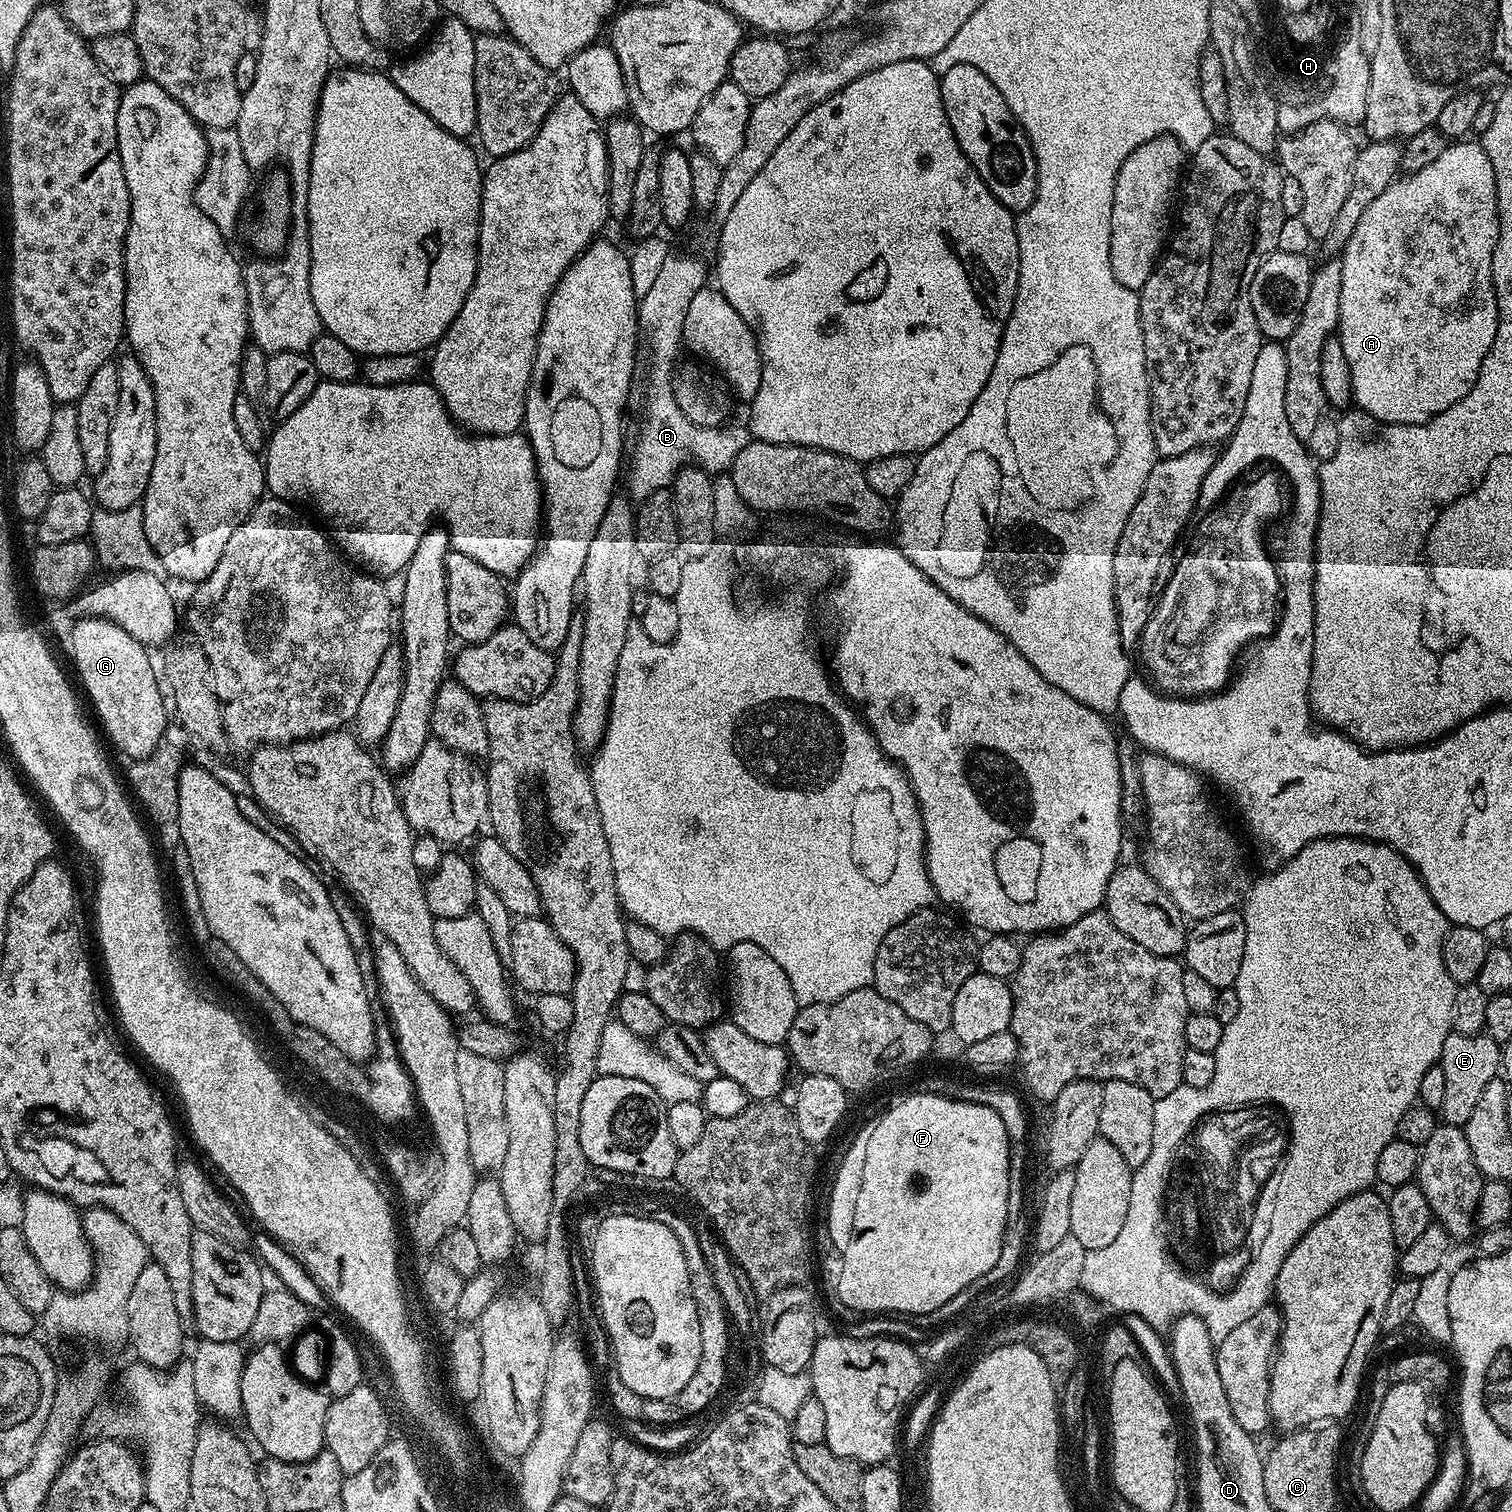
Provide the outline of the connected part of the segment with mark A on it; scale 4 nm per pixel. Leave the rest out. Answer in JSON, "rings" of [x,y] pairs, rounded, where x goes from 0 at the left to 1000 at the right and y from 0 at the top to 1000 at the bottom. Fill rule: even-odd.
{"rings":[[[971,94],[958,95],[954,99],[954,102],[951,102],[951,104],[946,107],[946,110],[940,110],[940,112],[927,116],[921,120],[917,126],[914,126],[914,128],[911,128],[911,131],[909,131],[909,134],[906,134],[906,137],[902,140],[898,149],[896,149],[893,160],[890,160],[886,170],[888,176],[888,202],[885,223],[893,242],[894,264],[899,272],[913,280],[942,280],[954,274],[954,271],[959,271],[962,266],[970,263],[970,261],[972,261],[972,258],[976,254],[978,247],[980,245],[980,239],[988,229],[988,224],[991,221],[992,206],[988,192],[987,171],[992,154],[992,145],[988,110],[985,110],[985,104],[981,95],[968,95]]]}

